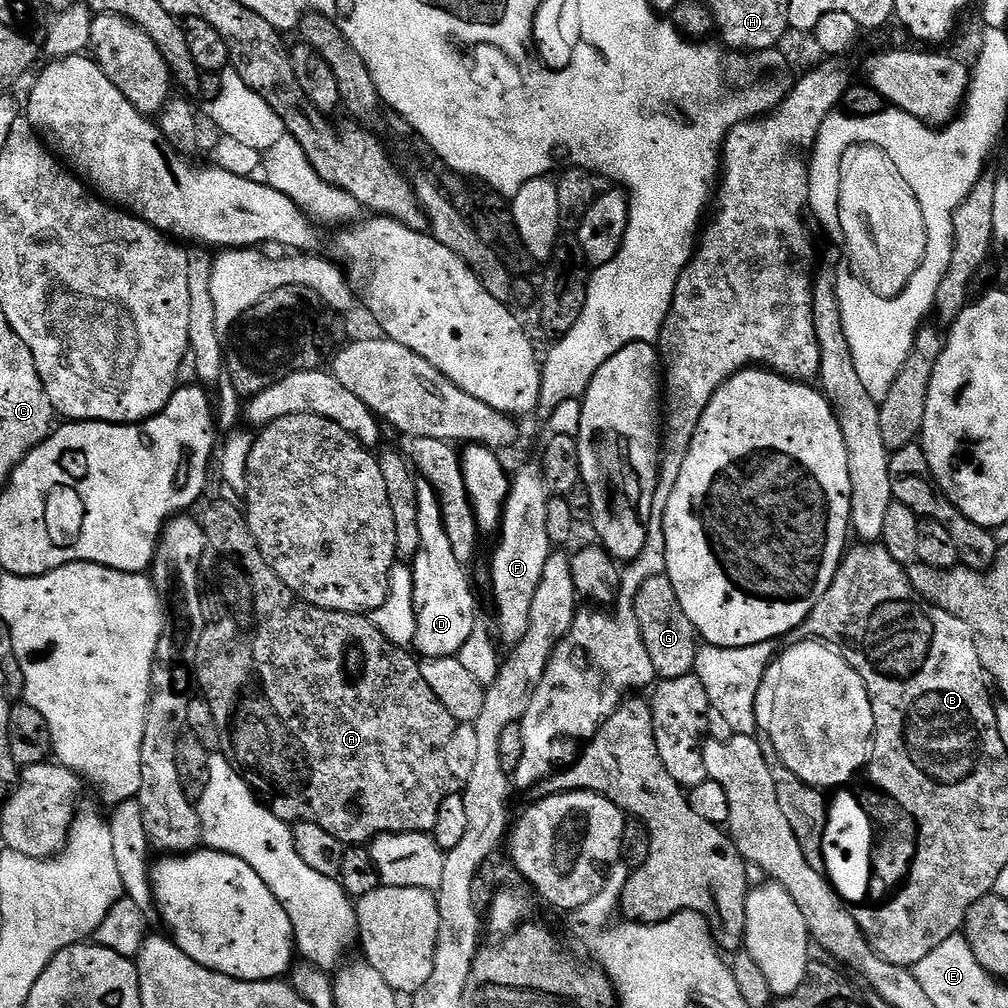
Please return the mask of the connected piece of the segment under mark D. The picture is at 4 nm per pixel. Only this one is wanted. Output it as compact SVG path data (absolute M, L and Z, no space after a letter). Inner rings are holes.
M422 478L416 481L416 505L418 506L418 550L416 557L410 562L417 622L413 645L421 657L429 660L447 656L459 657L462 646L466 646L466 638L470 638L470 634L478 626L476 592L472 589L471 578L468 577L469 569L462 562L458 562L458 558L454 558L454 550L450 547L450 537L447 536L446 526L442 522L442 510L438 498L432 487Z

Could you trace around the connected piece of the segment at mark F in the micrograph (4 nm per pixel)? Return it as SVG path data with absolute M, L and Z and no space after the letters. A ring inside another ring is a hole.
M539 463L526 465L517 476L515 473L511 477L508 501L504 503L504 517L500 520L500 541L492 556L492 596L496 599L494 632L501 645L514 646L523 638L534 593L538 591L538 582L542 582L542 570L546 570L548 557L554 551L554 545L546 534L546 506L549 499L548 485L544 483L544 472Z

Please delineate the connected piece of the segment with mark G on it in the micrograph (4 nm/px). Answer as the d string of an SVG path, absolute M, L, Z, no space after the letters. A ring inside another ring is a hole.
M665 574L647 580L640 587L634 605L638 618L638 630L642 634L642 642L646 642L646 651L650 653L650 662L654 662L654 670L660 680L680 678L691 673L695 666L698 649L696 628L686 618L682 606L678 602L678 594L674 594L674 586Z

